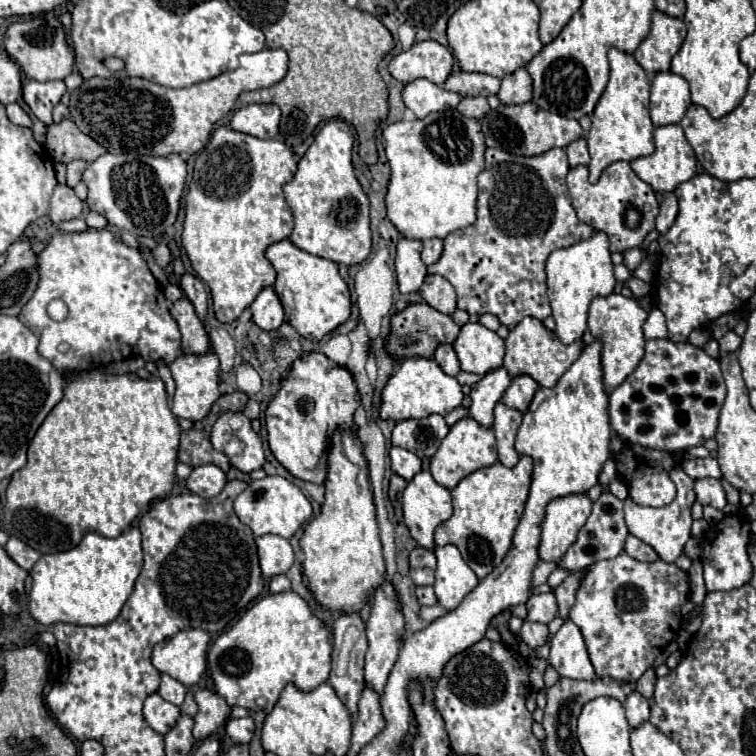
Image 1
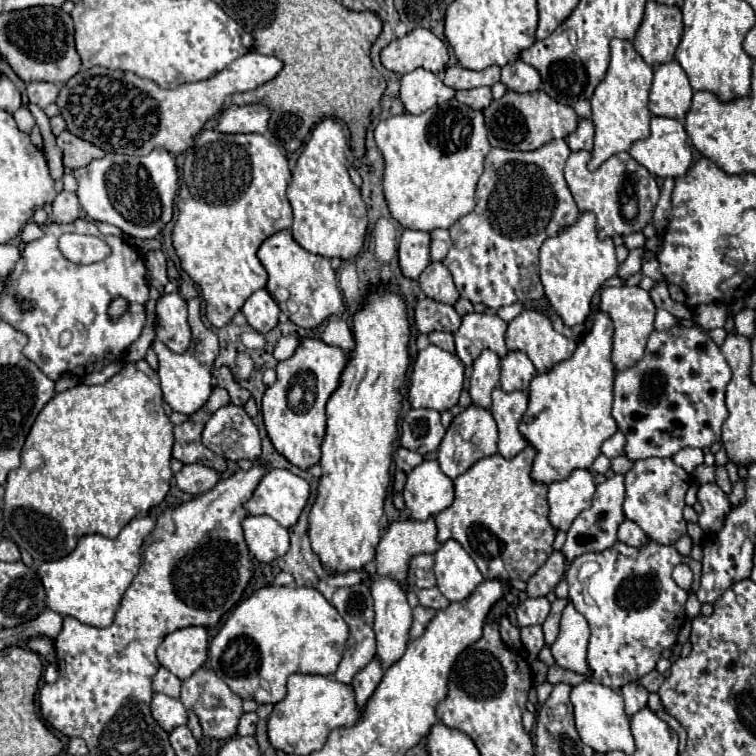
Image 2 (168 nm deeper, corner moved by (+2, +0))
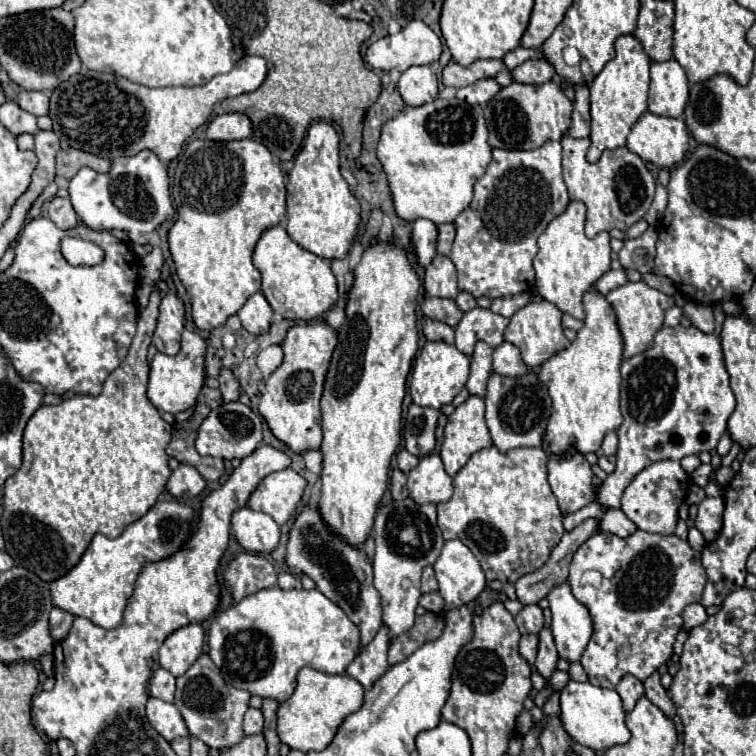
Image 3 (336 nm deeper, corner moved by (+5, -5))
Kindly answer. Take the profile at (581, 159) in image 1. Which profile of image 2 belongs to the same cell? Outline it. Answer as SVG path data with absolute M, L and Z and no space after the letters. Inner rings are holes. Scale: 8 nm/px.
M580 119L576 131L570 133L566 137L566 141L568 141L568 147L572 151L576 151L576 149L592 151L592 141L594 141L594 125L592 125L592 121L590 119Z

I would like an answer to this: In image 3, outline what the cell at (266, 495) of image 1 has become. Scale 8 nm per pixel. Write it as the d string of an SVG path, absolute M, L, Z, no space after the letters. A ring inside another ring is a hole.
M291 468L273 472L259 482L247 506L255 512L269 514L277 524L285 524L297 510L305 484L305 478Z

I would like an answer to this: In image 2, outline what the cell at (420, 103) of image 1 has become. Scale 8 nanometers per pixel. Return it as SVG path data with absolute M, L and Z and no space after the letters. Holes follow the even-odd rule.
M414 69L402 77L400 99L408 113L420 115L432 105L450 101L454 97L454 89L446 87L442 79L426 69Z

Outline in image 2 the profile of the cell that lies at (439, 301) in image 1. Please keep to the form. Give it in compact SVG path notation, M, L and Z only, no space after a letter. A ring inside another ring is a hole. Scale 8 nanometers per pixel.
M432 261L420 275L420 287L422 291L436 299L436 301L444 301L444 303L450 303L454 305L456 299L460 297L458 291L456 291L456 285L452 281L452 275L450 271L440 263L440 261Z

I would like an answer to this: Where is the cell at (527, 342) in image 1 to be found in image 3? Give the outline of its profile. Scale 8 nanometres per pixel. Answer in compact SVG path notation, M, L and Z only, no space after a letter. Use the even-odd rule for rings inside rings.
M543 300L543 302L529 302L527 306L523 306L521 310L517 310L511 316L509 326L505 328L505 340L521 350L523 362L529 368L539 368L541 362L549 360L553 354L557 354L557 352L565 350L565 346L569 346L569 340L565 338L563 328L561 328L561 314L563 312L555 304Z

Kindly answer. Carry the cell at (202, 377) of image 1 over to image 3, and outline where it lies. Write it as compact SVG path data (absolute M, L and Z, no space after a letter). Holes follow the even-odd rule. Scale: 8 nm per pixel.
M183 330L179 354L175 354L175 356L167 356L161 352L155 354L155 358L151 362L147 396L157 410L177 414L177 412L183 412L197 404L197 396L205 384L205 354L207 354L205 340L197 332L191 332L191 330Z

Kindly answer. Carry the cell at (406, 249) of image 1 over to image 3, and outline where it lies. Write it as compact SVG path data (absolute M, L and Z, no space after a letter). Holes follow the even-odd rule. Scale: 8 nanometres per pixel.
M415 220L413 230L411 230L411 246L417 256L419 266L427 266L435 252L435 240L437 240L437 226L431 220Z

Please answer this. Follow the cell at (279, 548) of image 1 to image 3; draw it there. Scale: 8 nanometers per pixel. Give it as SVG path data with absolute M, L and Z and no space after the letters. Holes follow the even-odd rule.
M239 508L233 512L231 528L237 542L253 554L271 554L279 546L281 530L275 520L265 512Z

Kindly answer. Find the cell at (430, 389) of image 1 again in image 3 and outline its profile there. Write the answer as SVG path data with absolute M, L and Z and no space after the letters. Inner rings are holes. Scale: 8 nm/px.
M427 342L423 346L421 354L417 356L413 372L411 372L409 394L411 394L413 402L417 406L427 406L427 408L435 408L435 410L441 410L443 406L451 404L469 378L469 364L471 364L471 358L461 354L453 344Z

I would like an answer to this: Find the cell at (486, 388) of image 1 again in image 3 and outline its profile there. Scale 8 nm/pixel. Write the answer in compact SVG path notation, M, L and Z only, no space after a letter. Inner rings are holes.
M479 342L475 346L475 352L471 356L471 374L467 380L467 390L473 396L479 396L479 398L485 396L489 374L493 374L491 354L493 354L493 348L489 348L485 342Z

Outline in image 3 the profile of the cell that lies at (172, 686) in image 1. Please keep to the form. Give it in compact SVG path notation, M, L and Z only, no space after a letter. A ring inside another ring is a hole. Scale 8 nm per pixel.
M157 668L149 682L149 694L161 698L165 702L173 702L175 698L175 676L165 668Z

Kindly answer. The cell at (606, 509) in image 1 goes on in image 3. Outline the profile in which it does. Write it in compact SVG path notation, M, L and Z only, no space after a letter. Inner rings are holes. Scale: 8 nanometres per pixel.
M673 326L661 328L653 346L639 356L623 360L621 364L621 414L623 424L617 430L619 436L619 452L617 452L617 468L603 480L601 490L597 490L595 502L603 510L619 508L621 494L625 486L639 474L645 466L661 460L681 460L689 454L701 454L705 450L713 450L719 438L727 430L727 420L735 410L735 396L729 386L729 374L725 370L721 342L715 334L705 334L693 326Z

